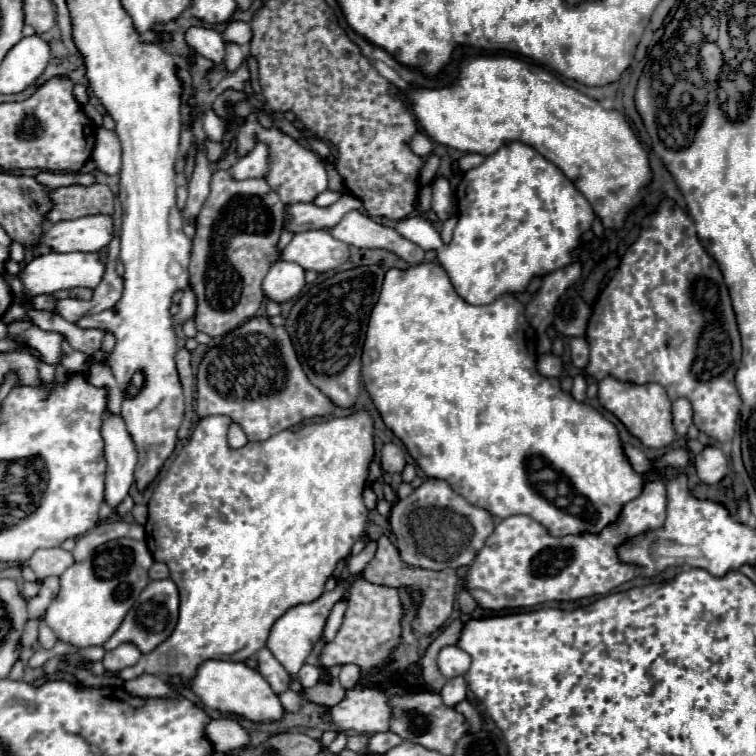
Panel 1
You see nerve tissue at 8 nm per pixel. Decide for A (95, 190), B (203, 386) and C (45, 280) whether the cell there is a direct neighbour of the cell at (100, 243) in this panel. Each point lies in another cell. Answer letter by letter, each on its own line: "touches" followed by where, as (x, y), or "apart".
A: touches (81, 216)
B: apart
C: touches (75, 251)

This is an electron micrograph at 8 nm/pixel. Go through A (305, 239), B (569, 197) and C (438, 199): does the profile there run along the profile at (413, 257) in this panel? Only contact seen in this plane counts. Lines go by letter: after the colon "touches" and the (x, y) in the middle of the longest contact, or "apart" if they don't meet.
A: touches (338, 239)
B: touches (408, 239)
C: apart

